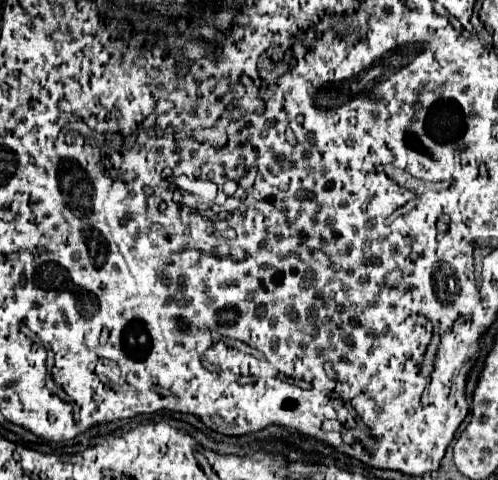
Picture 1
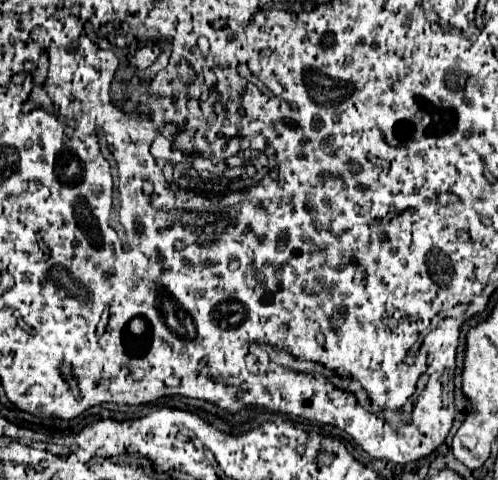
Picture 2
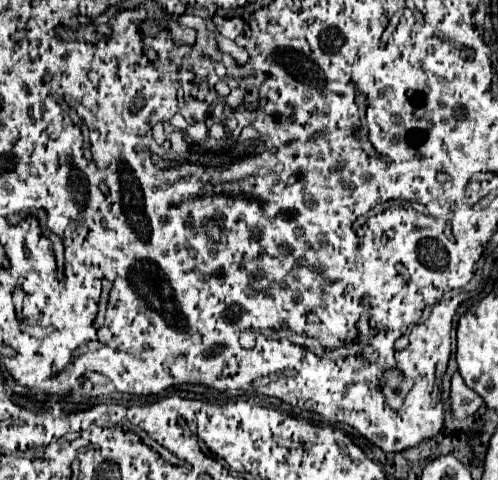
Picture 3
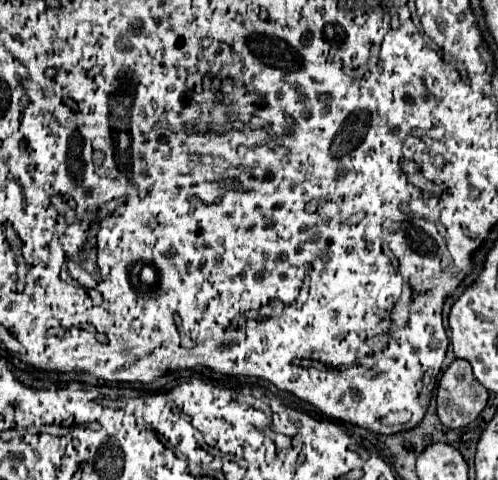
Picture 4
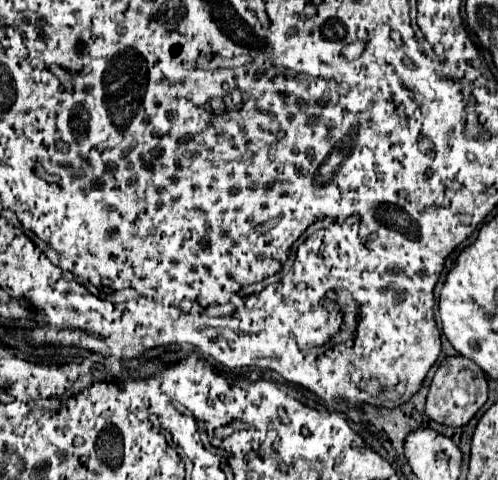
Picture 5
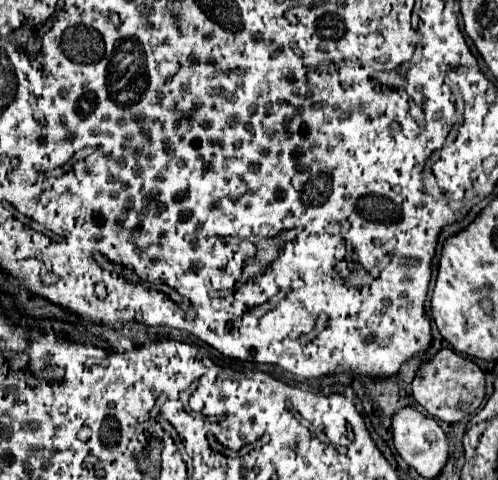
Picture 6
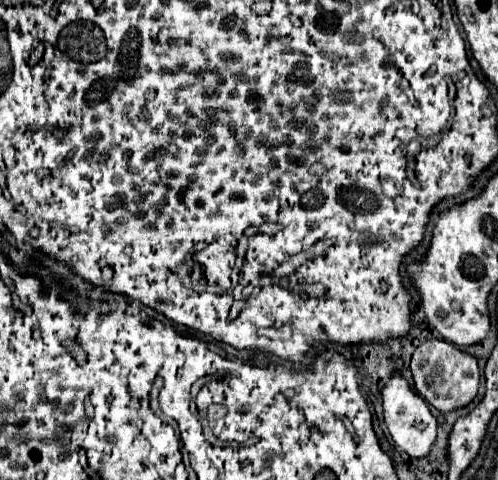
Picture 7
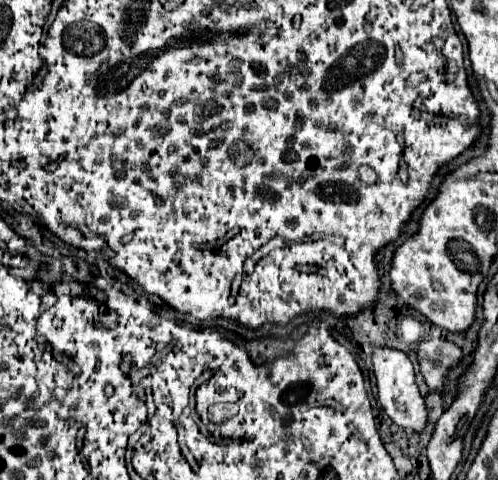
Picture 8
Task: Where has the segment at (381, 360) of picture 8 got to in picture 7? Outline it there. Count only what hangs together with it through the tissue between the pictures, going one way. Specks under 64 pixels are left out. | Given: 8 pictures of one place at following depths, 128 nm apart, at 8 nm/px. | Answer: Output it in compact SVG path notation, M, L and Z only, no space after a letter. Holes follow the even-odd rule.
M392 374L392 378L382 390L382 398L384 398L384 420L394 444L410 458L426 458L438 434L438 422L430 414L428 404L420 396L416 396L416 392L400 374Z

